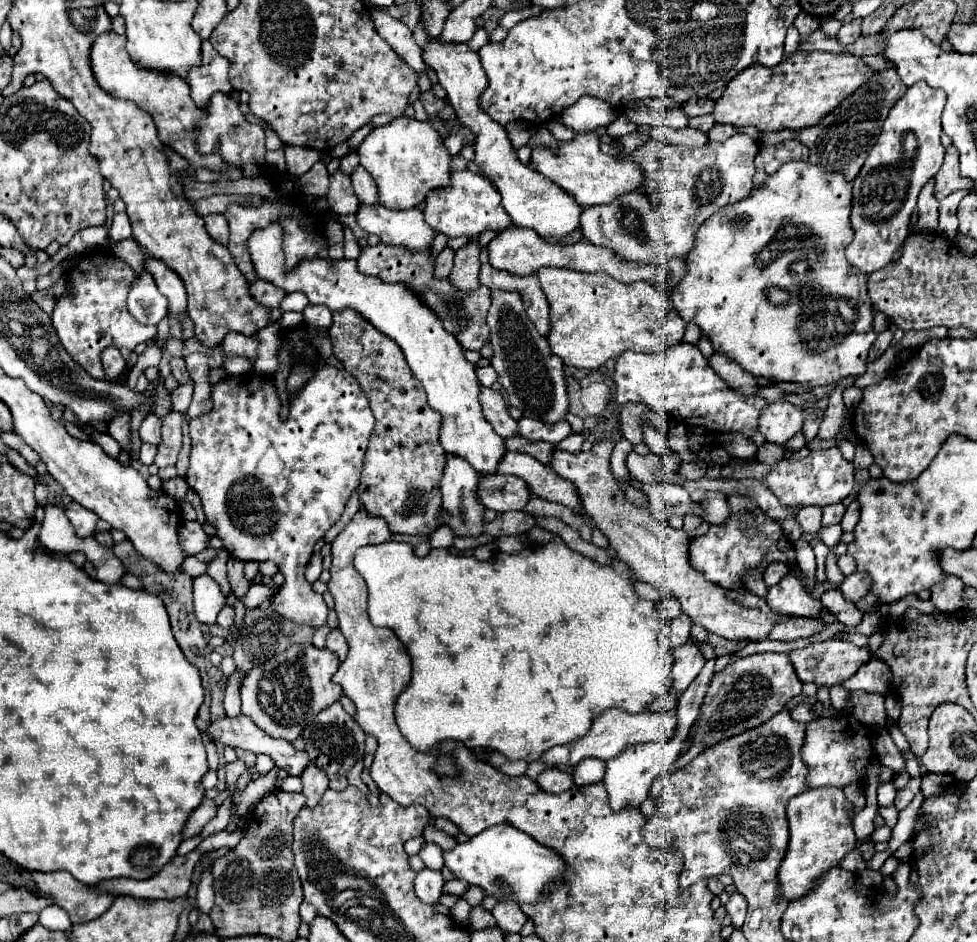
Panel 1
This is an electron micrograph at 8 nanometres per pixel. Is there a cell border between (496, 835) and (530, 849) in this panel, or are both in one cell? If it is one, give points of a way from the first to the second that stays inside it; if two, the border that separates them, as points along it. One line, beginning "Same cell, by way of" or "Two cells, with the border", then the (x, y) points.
Same cell, by way of (503, 838), (520, 845)

